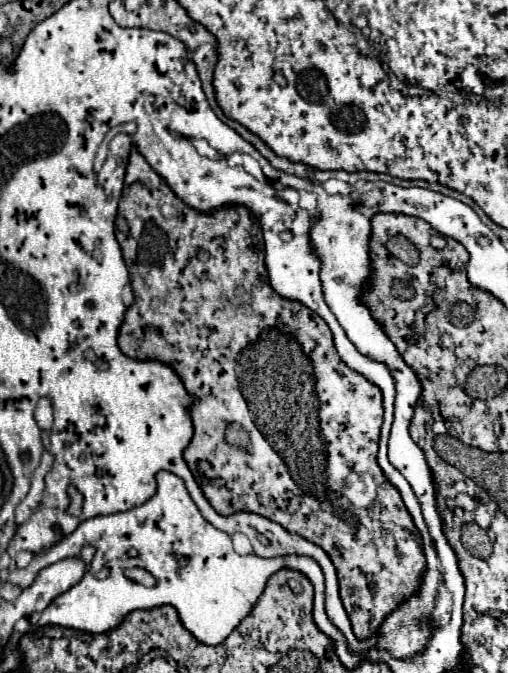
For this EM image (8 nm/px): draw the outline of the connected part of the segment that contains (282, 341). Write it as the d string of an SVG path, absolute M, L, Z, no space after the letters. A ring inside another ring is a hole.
M136 145L130 151L130 161L126 167L126 181L124 181L124 191L122 199L118 205L118 217L116 217L116 239L120 243L124 263L130 273L130 285L134 291L134 303L128 307L124 323L120 325L118 333L118 345L124 355L134 357L134 359L158 359L168 363L182 379L186 391L194 397L192 405L192 423L194 423L194 437L190 445L184 451L184 459L188 467L192 469L196 481L200 483L200 489L204 491L206 499L210 505L220 513L220 515L234 515L236 511L252 511L256 515L264 515L266 519L272 519L280 523L286 531L294 531L300 537L316 543L322 547L328 557L332 559L336 571L338 571L338 581L340 581L340 599L344 603L344 609L352 621L352 629L356 639L368 639L378 635L378 629L382 621L396 611L402 601L410 599L412 595L418 593L422 575L426 571L426 559L424 559L424 549L420 543L420 533L416 531L416 525L412 523L412 515L404 511L404 501L400 499L400 493L388 479L384 479L384 473L380 465L376 463L378 455L378 439L380 439L380 425L382 425L382 395L380 389L374 383L368 383L364 375L358 371L352 371L338 355L334 343L332 343L332 333L328 331L328 325L320 315L314 311L308 311L302 303L296 303L292 299L280 299L276 291L272 291L272 285L268 281L268 271L264 265L264 253L260 251L262 245L262 233L260 233L260 221L240 205L226 205L210 213L196 211L194 207L188 207L182 199L174 195L174 191L168 187L168 183L150 167L150 163L140 155ZM206 249L210 251L210 259L206 263L196 259L196 251ZM348 473L368 473L374 477L378 489L376 489L376 499L370 507L358 509L354 507L344 495L344 481Z

